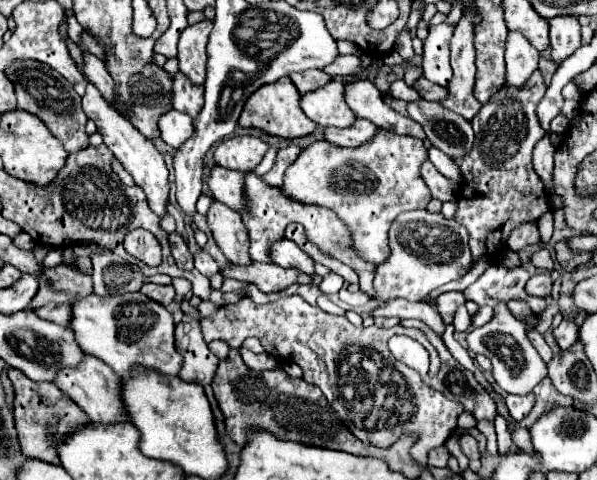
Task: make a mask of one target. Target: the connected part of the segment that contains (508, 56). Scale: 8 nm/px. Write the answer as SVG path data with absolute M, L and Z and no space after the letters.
M509 31L507 35L507 47L505 47L505 83L503 87L523 87L527 79L537 69L539 51L523 39L523 35Z

